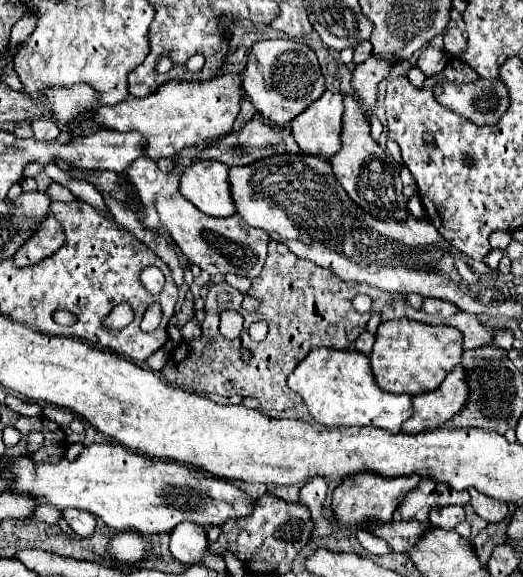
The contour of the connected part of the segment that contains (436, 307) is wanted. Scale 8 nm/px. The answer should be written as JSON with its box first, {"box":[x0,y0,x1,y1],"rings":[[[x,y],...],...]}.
{"box":[420,300,458,316],"rings":[[[424,300],[420,310],[426,312],[426,314],[438,314],[438,316],[454,316],[454,314],[458,314],[454,304],[444,302],[444,300]]]}

